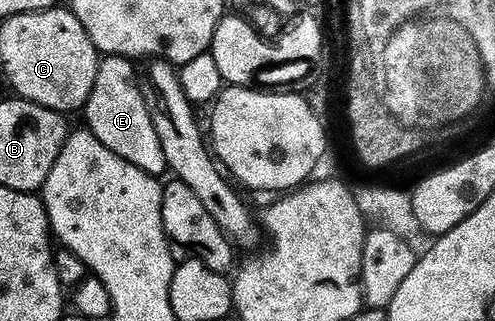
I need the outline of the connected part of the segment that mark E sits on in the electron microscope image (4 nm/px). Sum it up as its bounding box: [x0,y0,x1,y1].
[82,55,166,175]

